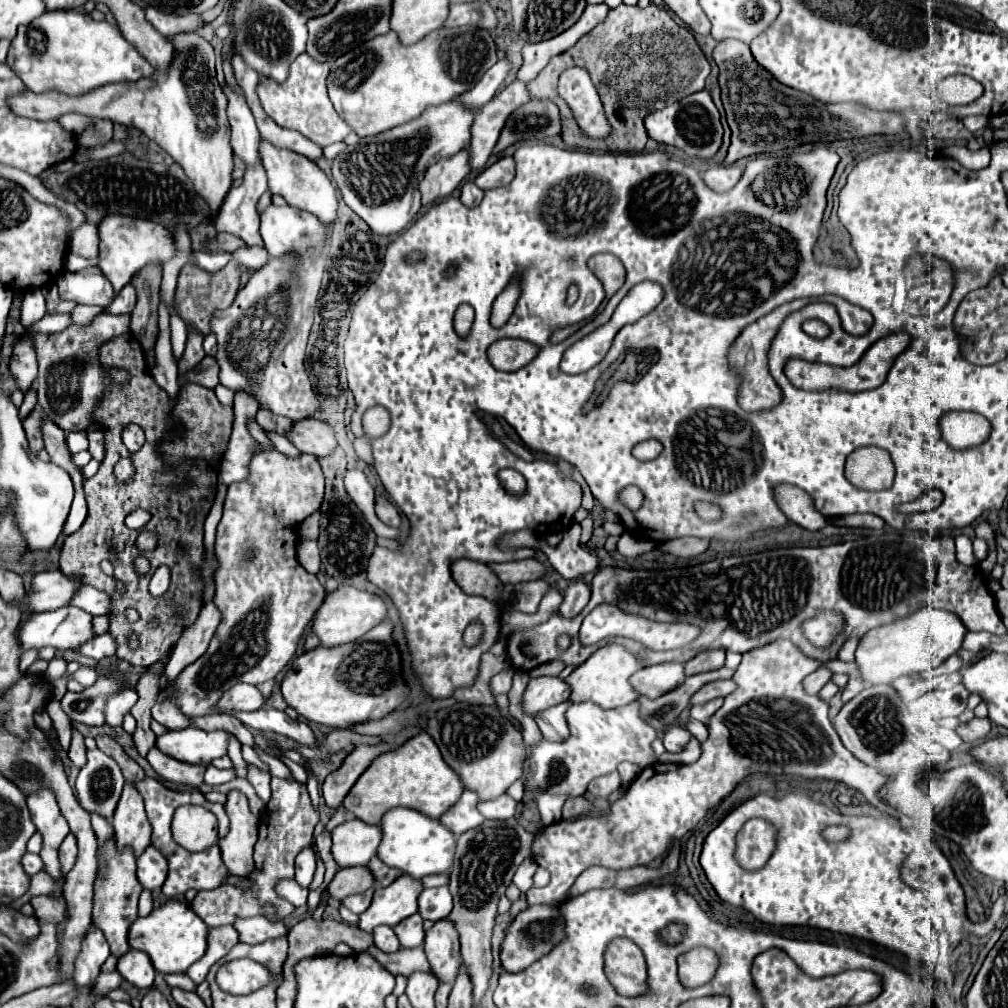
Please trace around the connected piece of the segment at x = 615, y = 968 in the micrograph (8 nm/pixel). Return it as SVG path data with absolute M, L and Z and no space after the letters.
M614 939L604 953L604 973L620 995L640 995L646 991L646 963L640 947L632 939Z

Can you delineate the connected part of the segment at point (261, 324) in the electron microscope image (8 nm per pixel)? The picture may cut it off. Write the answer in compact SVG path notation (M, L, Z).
M332 223L328 225L326 247L318 261L302 259L294 253L282 259L270 257L268 263L250 277L234 303L224 311L216 311L212 319L212 331L218 337L216 359L220 363L220 383L232 391L246 389L254 393L260 405L294 421L314 417L314 413L320 411L320 401L312 391L304 367L304 355L330 237Z

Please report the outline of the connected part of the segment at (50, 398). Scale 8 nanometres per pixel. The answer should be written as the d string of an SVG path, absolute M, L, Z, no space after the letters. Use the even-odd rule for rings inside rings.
M96 315L88 325L70 325L60 333L42 333L36 337L38 353L38 405L50 421L64 431L84 431L92 427L92 413L108 383L128 383L130 375L120 367L104 367L98 359L100 347L110 339L130 333L130 315ZM62 395L62 397L60 397Z

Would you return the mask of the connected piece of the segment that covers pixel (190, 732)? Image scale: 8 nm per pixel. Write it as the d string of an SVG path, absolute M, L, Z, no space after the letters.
M186 727L180 731L168 731L156 739L156 747L182 763L192 765L210 765L212 759L222 757L226 753L226 739L224 731L202 731L196 727Z

